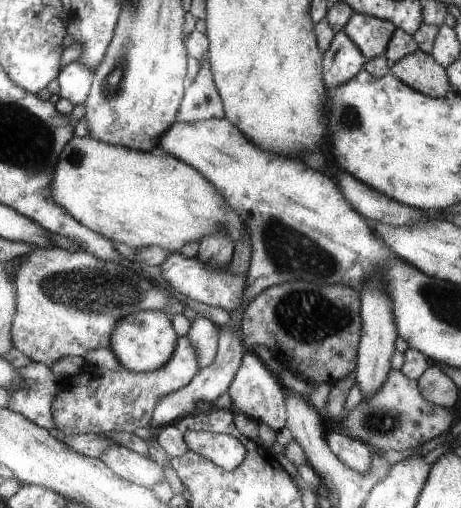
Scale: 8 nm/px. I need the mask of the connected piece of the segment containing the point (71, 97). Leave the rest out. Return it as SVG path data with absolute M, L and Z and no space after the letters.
M80 59L66 64L56 78L60 87L58 97L67 98L73 105L84 103L91 89L93 73L93 68Z

